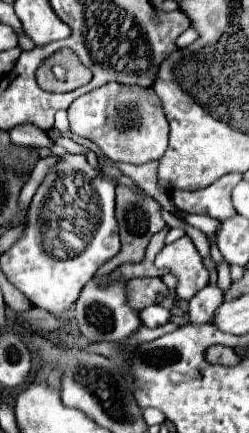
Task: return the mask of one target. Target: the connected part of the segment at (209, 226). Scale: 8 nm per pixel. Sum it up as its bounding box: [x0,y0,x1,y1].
[181,212,217,236]

